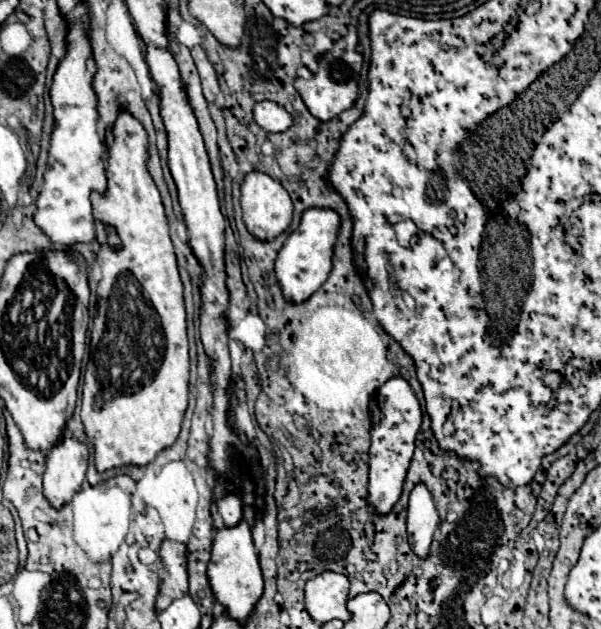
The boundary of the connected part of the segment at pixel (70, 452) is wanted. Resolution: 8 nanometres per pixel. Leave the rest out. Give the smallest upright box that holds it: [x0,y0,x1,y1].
[44,436,90,508]

